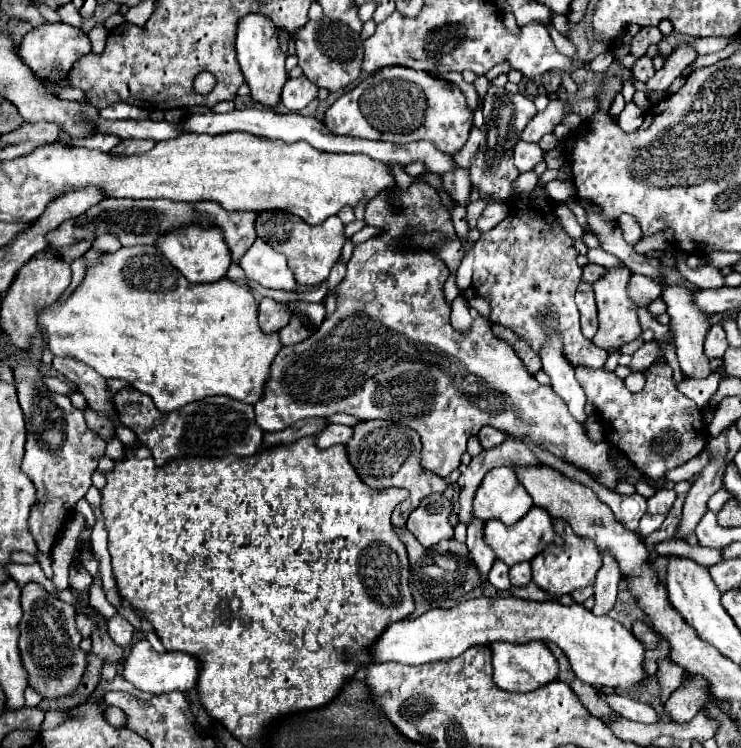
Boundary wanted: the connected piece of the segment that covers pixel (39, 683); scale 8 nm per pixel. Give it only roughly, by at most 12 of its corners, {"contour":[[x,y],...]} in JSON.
{"contour":[[22,588],[30,686],[68,696],[86,670],[76,610]]}

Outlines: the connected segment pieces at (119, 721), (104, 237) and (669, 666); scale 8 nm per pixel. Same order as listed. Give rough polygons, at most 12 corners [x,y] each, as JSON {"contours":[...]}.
{"contours":[[[108,708],[106,720],[116,728],[126,728],[126,714]],[[112,233],[99,235],[92,245],[107,253],[122,247]],[[668,658],[658,660],[660,702],[684,680],[684,670]]]}

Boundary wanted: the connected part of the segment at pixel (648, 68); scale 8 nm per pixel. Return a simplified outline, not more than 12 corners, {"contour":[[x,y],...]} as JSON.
{"contour":[[650,56],[638,58],[632,74],[646,82],[654,74]]}

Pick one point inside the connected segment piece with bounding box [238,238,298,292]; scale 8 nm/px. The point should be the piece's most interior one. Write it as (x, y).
(262, 264)

